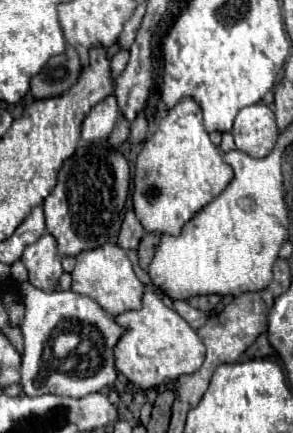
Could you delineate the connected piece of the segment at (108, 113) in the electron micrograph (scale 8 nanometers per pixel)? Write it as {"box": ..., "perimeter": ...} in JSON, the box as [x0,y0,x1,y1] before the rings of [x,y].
{"box":[81,95,119,141],"perimeter":[[[109,95],[87,113],[87,117],[81,123],[81,137],[85,141],[105,141],[113,131],[117,117],[119,117],[117,99],[115,95]]]}

